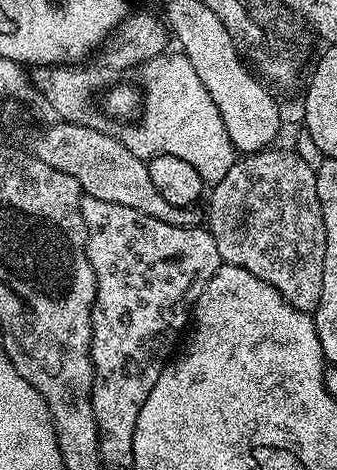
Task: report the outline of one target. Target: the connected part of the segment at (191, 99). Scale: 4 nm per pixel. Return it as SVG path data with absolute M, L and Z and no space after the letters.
M181 54L170 55L157 56L141 65L138 125L120 132L121 142L144 161L160 154L173 154L194 166L196 174L200 174L207 185L216 185L228 174L236 159L232 138L228 138L220 110L216 110L216 102L212 102L208 90L204 90L204 82L200 82L192 62Z

